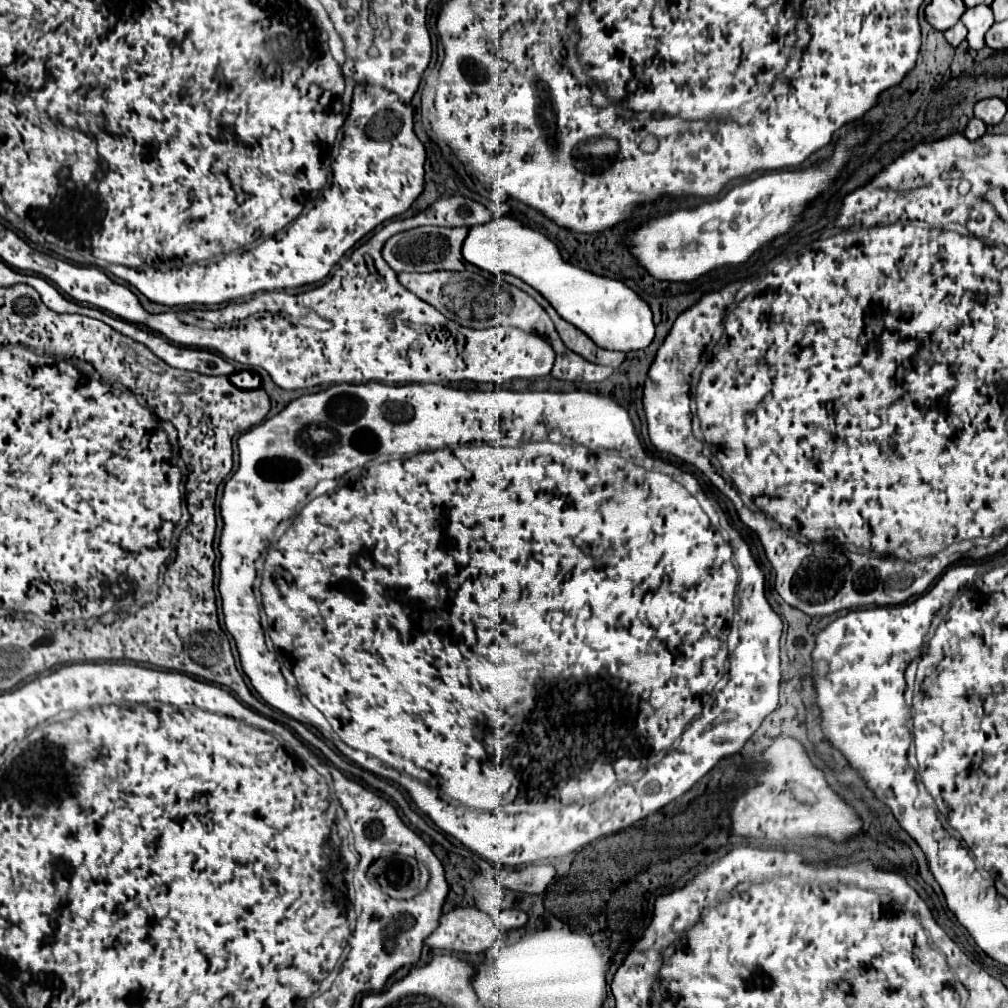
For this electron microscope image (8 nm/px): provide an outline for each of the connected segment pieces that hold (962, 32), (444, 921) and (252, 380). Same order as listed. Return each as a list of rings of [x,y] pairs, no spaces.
[[[958,21],[954,27],[950,27],[948,31],[944,31],[944,37],[946,37],[946,41],[952,45],[952,47],[958,47],[964,39],[966,39],[966,27],[964,27],[964,23],[962,21]]]
[[[464,907],[464,909],[454,909],[442,915],[438,929],[426,939],[426,945],[444,949],[444,951],[454,951],[454,953],[482,953],[492,947],[492,943],[498,939],[500,933],[502,931],[498,923],[488,913],[472,909],[472,907]]]
[[[242,369],[242,371],[236,371],[230,375],[230,381],[240,387],[240,389],[258,389],[262,379],[256,371],[248,371],[248,369]]]

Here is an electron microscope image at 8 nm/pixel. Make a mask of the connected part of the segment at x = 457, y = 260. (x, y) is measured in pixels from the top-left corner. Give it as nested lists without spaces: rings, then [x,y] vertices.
[[[418,227],[390,237],[382,249],[386,263],[396,273],[430,273],[430,271],[464,271],[468,263],[462,257],[462,243],[468,235],[466,227]]]

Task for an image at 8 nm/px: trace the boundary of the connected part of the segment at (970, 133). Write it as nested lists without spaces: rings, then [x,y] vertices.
[[[972,117],[972,119],[968,121],[966,129],[964,129],[964,135],[966,135],[970,141],[974,141],[974,139],[978,139],[982,133],[986,133],[986,125],[984,125],[982,121],[978,121],[976,117]]]

